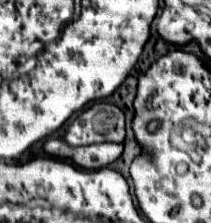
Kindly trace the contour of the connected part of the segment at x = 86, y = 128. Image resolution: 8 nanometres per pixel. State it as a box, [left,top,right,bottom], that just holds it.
[65,102,125,146]

